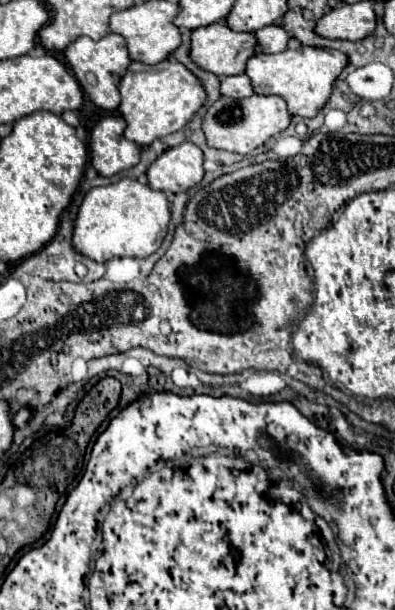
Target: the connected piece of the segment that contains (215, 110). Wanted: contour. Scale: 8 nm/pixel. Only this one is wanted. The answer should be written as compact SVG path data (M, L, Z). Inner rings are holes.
M223 96L207 110L203 120L203 132L207 144L213 148L251 154L255 148L263 146L269 138L283 132L289 124L291 124L291 112L287 110L287 102L281 96L251 96L241 100Z

